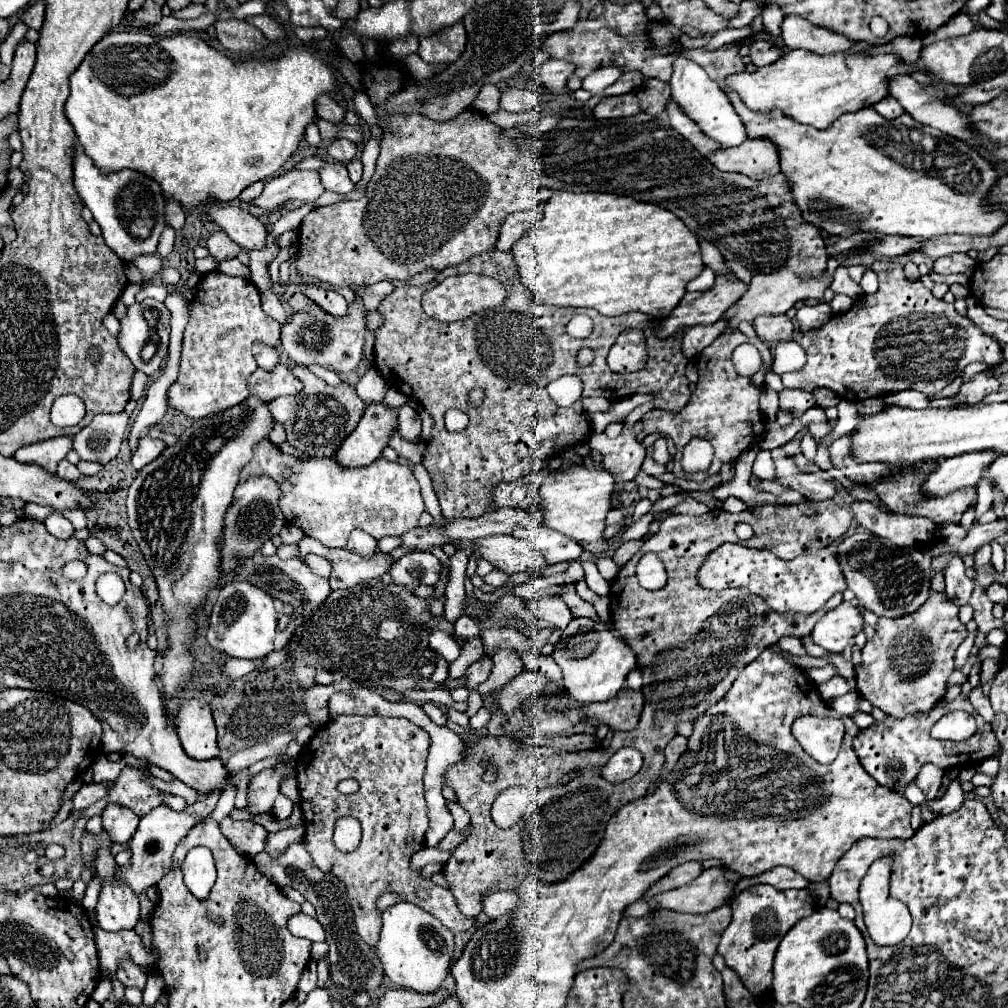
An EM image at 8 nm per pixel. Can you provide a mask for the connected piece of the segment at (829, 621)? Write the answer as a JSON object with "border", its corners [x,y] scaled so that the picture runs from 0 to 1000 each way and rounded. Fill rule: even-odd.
{"border":[[[836,597],[824,607],[820,607],[807,623],[805,633],[809,639],[816,641],[818,645],[830,649],[836,647],[838,641],[856,625],[856,611],[844,599]]]}

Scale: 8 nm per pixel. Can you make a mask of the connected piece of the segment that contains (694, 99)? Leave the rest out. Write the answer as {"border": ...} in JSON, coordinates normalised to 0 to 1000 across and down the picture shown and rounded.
{"border":[[[672,56],[668,62],[668,77],[664,83],[666,83],[666,99],[670,99],[678,107],[678,111],[688,121],[693,123],[697,133],[711,139],[715,145],[733,145],[737,139],[741,139],[739,125],[729,107],[725,105],[721,93],[701,75],[701,71],[693,63],[689,63],[680,56]]]}

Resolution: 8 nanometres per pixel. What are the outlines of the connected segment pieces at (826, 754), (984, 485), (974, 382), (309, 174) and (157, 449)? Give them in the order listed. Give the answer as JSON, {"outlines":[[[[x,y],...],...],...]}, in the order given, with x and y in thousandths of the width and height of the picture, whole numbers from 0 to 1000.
{"outlines":[[[[795,710],[787,718],[787,730],[795,742],[814,758],[824,758],[836,734],[836,718],[830,712]]],[[[975,476],[975,478],[969,480],[969,488],[971,488],[971,496],[969,496],[969,502],[967,502],[967,516],[975,508],[979,508],[983,504],[983,498],[985,498],[985,482],[979,476]]],[[[969,371],[965,373],[961,379],[953,381],[953,395],[959,397],[961,401],[969,401],[975,393],[983,391],[983,389],[991,389],[993,381],[987,373],[979,373],[979,371]]],[[[289,169],[281,175],[265,179],[261,192],[249,202],[267,208],[275,206],[285,198],[297,198],[301,202],[309,202],[320,190],[322,187],[314,169]]],[[[142,433],[138,437],[136,446],[132,448],[132,456],[130,456],[132,458],[132,464],[134,466],[140,466],[144,460],[152,458],[162,448],[162,444],[164,444],[164,440],[160,437],[152,437],[148,433]]]]}

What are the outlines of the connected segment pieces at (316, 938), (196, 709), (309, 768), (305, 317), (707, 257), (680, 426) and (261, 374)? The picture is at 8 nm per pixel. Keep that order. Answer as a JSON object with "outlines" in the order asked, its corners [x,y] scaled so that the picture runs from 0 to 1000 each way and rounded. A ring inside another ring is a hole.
{"outlines":[[[[299,905],[287,911],[285,921],[287,921],[293,929],[305,931],[305,933],[309,933],[309,935],[320,935],[320,933],[322,933],[322,921],[316,917],[316,913],[314,913],[314,911],[309,911],[309,909],[303,909],[303,907],[299,907]]],[[[180,692],[174,714],[180,740],[188,750],[193,754],[205,754],[217,748],[213,716],[203,694]]],[[[332,710],[328,712],[316,728],[313,728],[305,740],[301,742],[301,748],[295,750],[295,776],[297,776],[297,788],[299,788],[299,804],[301,804],[301,815],[303,815],[303,841],[311,849],[311,855],[318,861],[322,867],[330,867],[336,871],[344,885],[346,895],[352,909],[352,921],[356,931],[372,938],[378,923],[378,905],[372,901],[372,893],[380,885],[394,885],[402,895],[408,895],[412,899],[418,899],[432,911],[436,911],[447,925],[461,925],[471,917],[471,911],[461,911],[451,897],[451,891],[445,883],[432,879],[426,871],[418,871],[414,863],[406,861],[406,851],[410,845],[420,841],[422,835],[422,821],[424,821],[424,800],[420,792],[420,764],[422,764],[422,752],[426,744],[426,730],[420,726],[420,722],[408,718],[402,712],[392,710]],[[350,772],[356,776],[356,784],[352,788],[338,788],[334,784],[334,778],[338,774]],[[338,810],[350,810],[358,815],[360,831],[354,843],[350,845],[338,845],[332,841],[330,835],[330,819],[332,813]],[[416,881],[422,881],[426,885],[424,891],[416,891],[412,885]]],[[[307,298],[303,308],[293,308],[285,315],[285,321],[281,321],[279,341],[285,353],[299,363],[318,363],[334,371],[348,371],[358,359],[360,327],[360,302],[350,300],[346,302],[346,310],[342,313],[330,313],[322,310],[314,300]]],[[[693,238],[695,240],[695,252],[697,252],[697,260],[701,266],[705,266],[709,272],[711,270],[723,270],[721,260],[717,258],[717,254],[711,250],[709,244],[705,244],[705,240],[701,238]]],[[[719,327],[705,343],[701,343],[695,349],[691,387],[688,389],[686,397],[674,409],[662,409],[662,407],[650,405],[636,415],[638,429],[642,429],[642,431],[654,429],[654,431],[664,433],[668,437],[668,440],[672,444],[672,462],[668,464],[668,470],[672,474],[682,474],[688,478],[699,478],[705,472],[709,472],[717,460],[727,460],[737,446],[741,446],[743,442],[753,438],[753,433],[759,429],[759,419],[757,419],[757,413],[753,407],[753,391],[757,387],[757,373],[761,371],[761,367],[765,367],[765,361],[767,361],[767,353],[763,349],[763,343],[757,337],[741,335],[733,327]],[[737,339],[755,339],[757,341],[755,343],[757,345],[755,347],[757,349],[757,363],[749,373],[743,373],[743,375],[733,373],[725,361],[727,345],[737,341]],[[689,433],[701,435],[705,438],[705,442],[709,444],[707,460],[699,468],[680,470],[674,462],[674,450],[676,450],[678,442]]],[[[275,361],[269,369],[255,365],[247,375],[245,375],[245,385],[251,393],[257,393],[257,397],[267,399],[277,393],[285,391],[295,391],[301,383],[299,379],[289,371],[289,367],[281,361]]]]}

